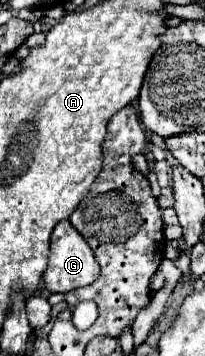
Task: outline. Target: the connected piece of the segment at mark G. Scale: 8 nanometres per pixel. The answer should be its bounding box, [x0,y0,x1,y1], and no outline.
[44,221,100,293]

